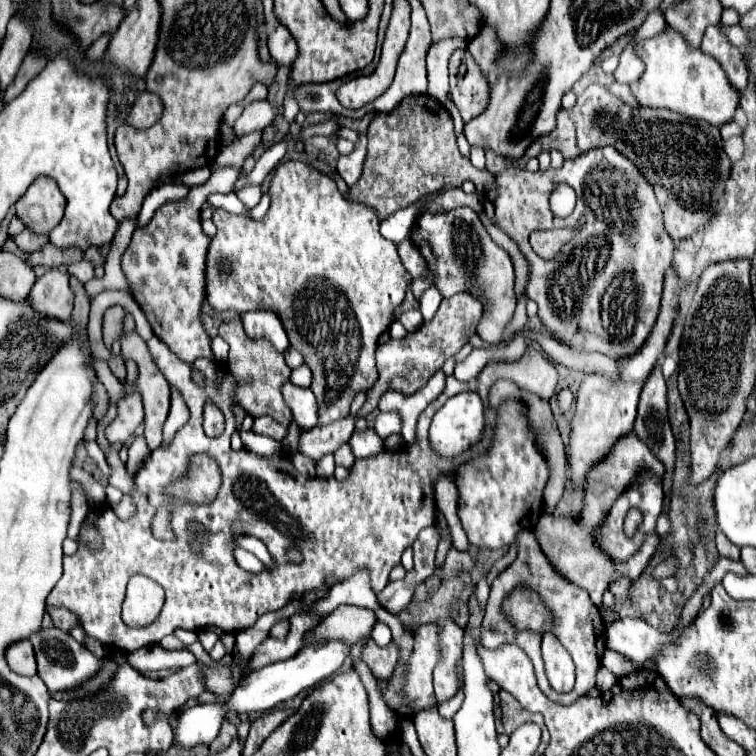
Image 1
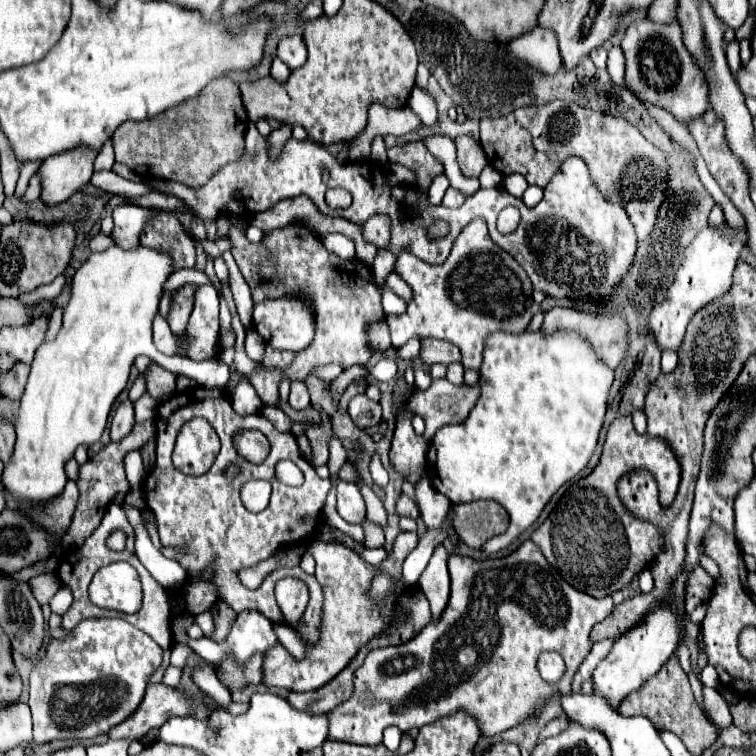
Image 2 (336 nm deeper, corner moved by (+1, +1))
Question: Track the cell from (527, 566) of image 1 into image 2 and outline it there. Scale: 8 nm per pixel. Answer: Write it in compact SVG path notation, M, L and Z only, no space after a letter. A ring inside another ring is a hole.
M526 540L516 552L498 560L476 562L472 558L452 554L448 560L448 570L452 592L444 616L436 620L436 624L430 622L404 644L368 652L364 664L356 670L352 696L334 710L326 712L330 720L328 740L376 746L382 742L382 732L386 726L398 726L402 732L408 732L412 728L422 728L424 724L434 722L458 708L474 712L480 732L484 736L494 736L518 726L528 718L536 718L556 692L560 696L572 692L572 678L592 650L590 630L596 622L604 620L612 612L612 596L600 600L570 586L548 564L542 550L532 540ZM542 650L556 650L564 656L566 674L556 684L546 684L538 676L536 660Z

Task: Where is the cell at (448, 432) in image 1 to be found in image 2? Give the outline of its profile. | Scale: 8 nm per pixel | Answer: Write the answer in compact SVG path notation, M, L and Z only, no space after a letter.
M496 332L496 336L488 338L488 344L484 348L484 360L480 366L480 386L482 386L482 394L474 406L474 410L470 412L470 416L462 422L462 424L452 424L452 426L442 426L436 436L432 438L430 446L436 450L436 476L440 480L440 484L434 484L444 496L452 498L452 502L472 502L476 498L494 498L498 504L502 504L510 516L510 526L504 534L492 536L480 550L486 554L494 554L498 550L508 548L526 528L530 528L540 512L544 510L544 506L548 504L548 500L558 492L558 488L568 482L570 478L574 478L590 460L596 442L598 442L598 432L602 428L604 422L604 412L606 412L606 398L608 398L608 390L612 384L612 376L614 372L610 368L606 368L598 356L594 354L594 350L588 346L588 342L584 342L580 336L576 336L574 332L554 332L552 336L546 336L544 332L522 332L522 334L500 334Z

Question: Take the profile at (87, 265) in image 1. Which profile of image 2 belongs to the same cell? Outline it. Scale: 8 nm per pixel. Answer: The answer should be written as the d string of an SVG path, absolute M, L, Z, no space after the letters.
M56 306L56 310L50 314L50 330L46 334L46 340L52 340L56 336L56 332L58 332L60 326L62 326L62 308Z

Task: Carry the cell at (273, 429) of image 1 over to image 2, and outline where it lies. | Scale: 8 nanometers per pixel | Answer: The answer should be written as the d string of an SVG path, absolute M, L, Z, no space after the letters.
M264 406L262 416L266 416L274 424L274 428L280 432L290 432L292 428L292 420L278 406Z

